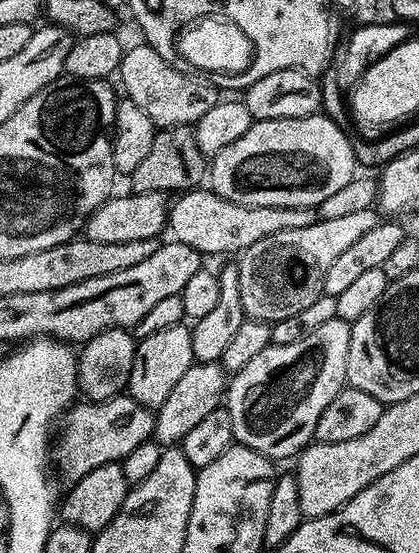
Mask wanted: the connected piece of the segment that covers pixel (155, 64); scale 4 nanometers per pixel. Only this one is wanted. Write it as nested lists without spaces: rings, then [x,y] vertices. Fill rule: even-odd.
[[[138,43],[126,50],[121,59],[117,70],[117,78],[123,84],[126,100],[137,103],[137,107],[141,107],[141,111],[145,111],[149,115],[149,119],[159,129],[168,129],[174,125],[190,125],[194,126],[195,122],[201,119],[201,115],[205,115],[205,111],[209,111],[209,107],[213,107],[221,100],[221,93],[216,86],[210,81],[199,75],[192,75],[190,72],[182,73],[179,67],[172,62],[164,61],[163,56],[157,50],[152,49],[146,43]]]

